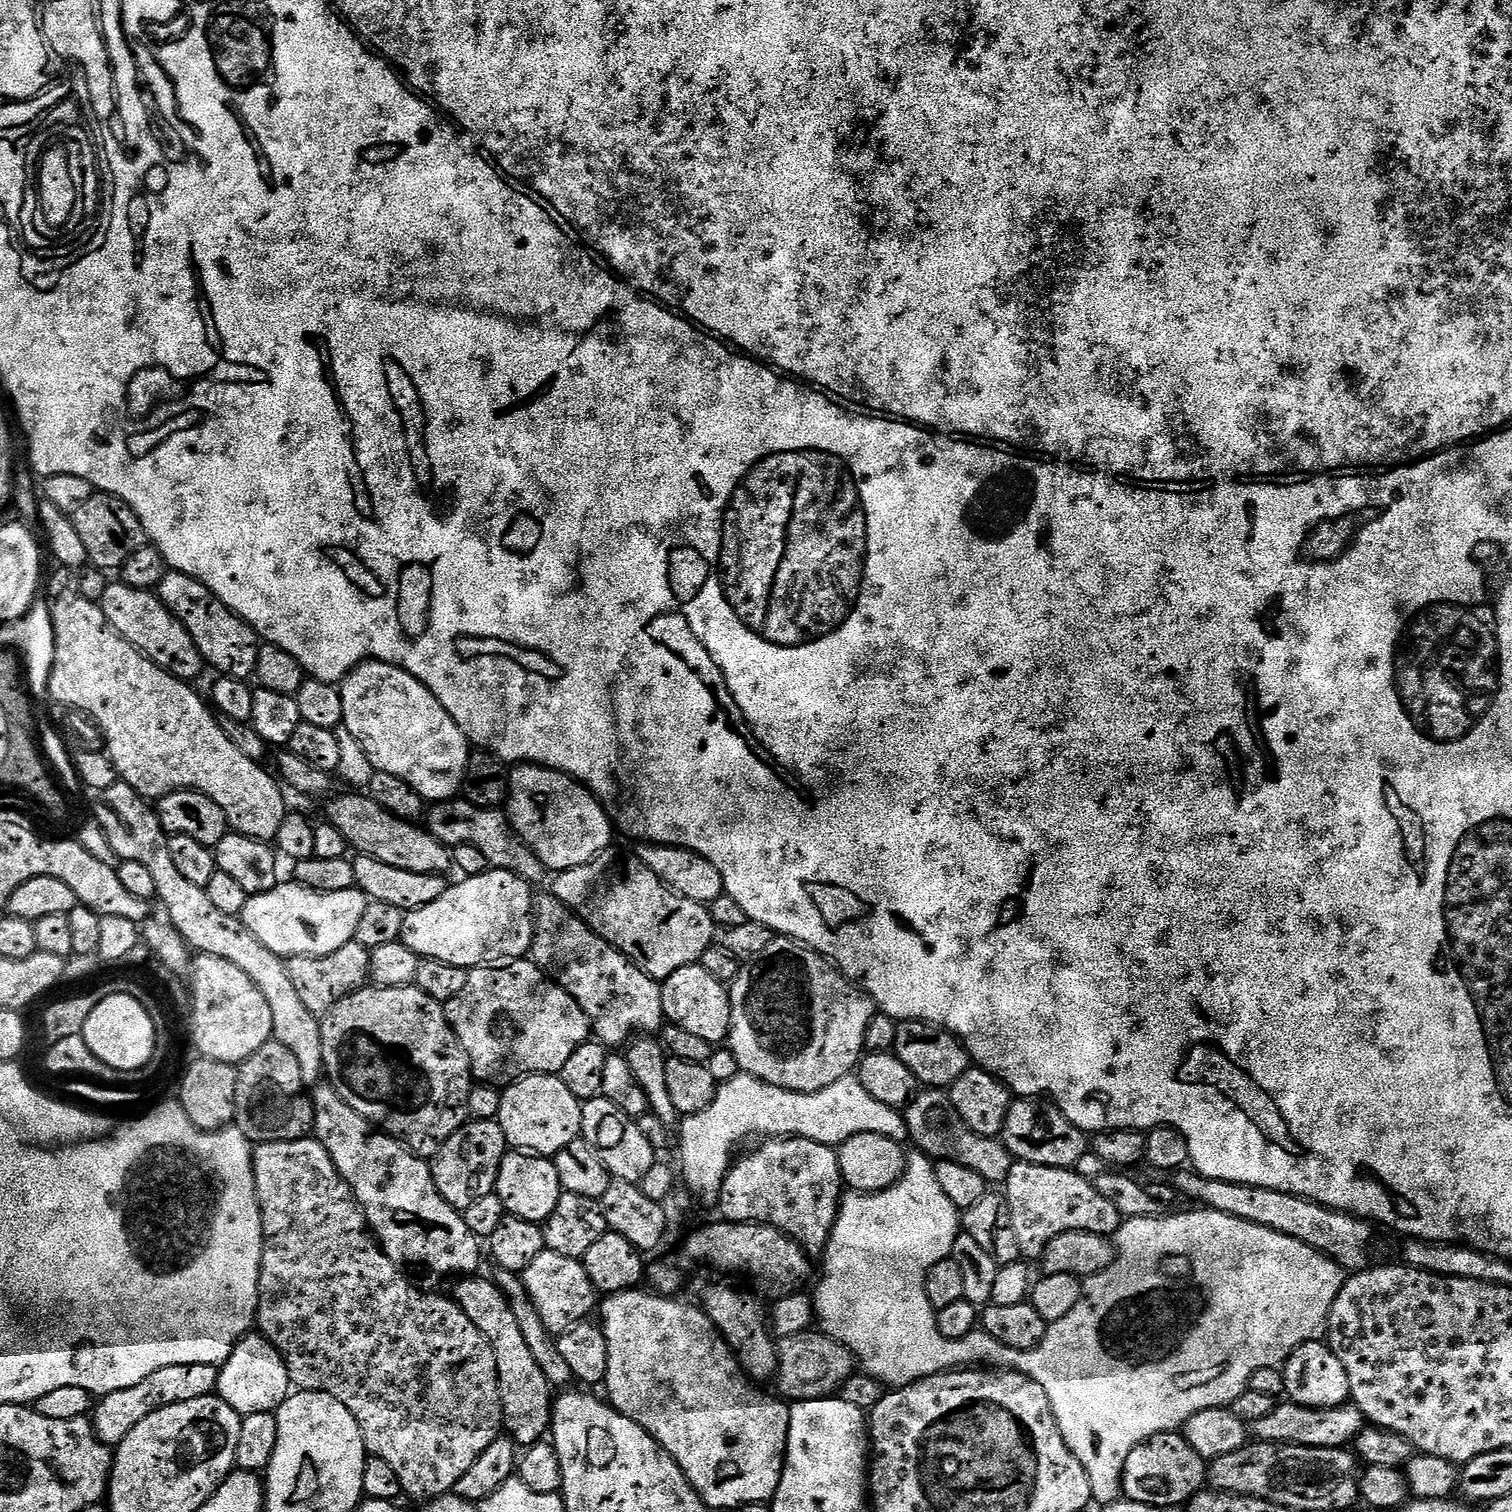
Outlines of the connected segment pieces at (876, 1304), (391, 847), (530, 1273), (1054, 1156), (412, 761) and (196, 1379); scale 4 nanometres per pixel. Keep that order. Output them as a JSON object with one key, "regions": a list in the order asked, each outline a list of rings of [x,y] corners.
{"regions":[[[[901,1182],[891,1188],[885,1188],[882,1192],[852,1190],[840,1201],[840,1213],[836,1215],[832,1236],[828,1240],[828,1247],[824,1250],[822,1257],[824,1273],[820,1276],[820,1285],[814,1288],[816,1315],[823,1331],[845,1344],[856,1357],[859,1367],[871,1376],[875,1376],[886,1386],[911,1384],[913,1380],[920,1380],[923,1376],[933,1376],[935,1372],[947,1372],[957,1366],[970,1366],[974,1364],[974,1360],[984,1360],[987,1356],[992,1360],[1000,1356],[1001,1362],[1004,1363],[1001,1365],[1014,1365],[1015,1371],[1023,1372],[1034,1382],[1038,1382],[1042,1390],[1046,1390],[1046,1398],[1050,1398],[1050,1406],[1054,1410],[1058,1430],[1062,1430],[1062,1438],[1066,1446],[1070,1446],[1074,1458],[1082,1462],[1090,1478],[1093,1501],[1100,1506],[1112,1504],[1115,1500],[1121,1499],[1120,1479],[1126,1458],[1130,1458],[1130,1450],[1134,1450],[1151,1436],[1183,1429],[1184,1423],[1194,1414],[1198,1414],[1198,1410],[1229,1407],[1243,1392],[1248,1391],[1248,1383],[1254,1370],[1283,1365],[1291,1356],[1292,1351],[1308,1340],[1323,1341],[1328,1335],[1328,1315],[1334,1306],[1334,1298],[1338,1298],[1346,1279],[1345,1269],[1341,1268],[1336,1261],[1298,1238],[1290,1238],[1286,1234],[1275,1232],[1261,1224],[1246,1222],[1242,1218],[1225,1212],[1196,1211],[1200,1212],[1180,1212],[1177,1216],[1164,1216],[1165,1214],[1134,1216],[1125,1219],[1114,1234],[1116,1256],[1112,1265],[1102,1270],[1097,1276],[1087,1277],[1083,1281],[1084,1296],[1078,1302],[1078,1306],[1074,1306],[1074,1310],[1070,1310],[1070,1314],[1066,1314],[1062,1319],[1051,1321],[1048,1333],[1044,1335],[1042,1342],[1036,1348],[1031,1348],[1028,1352],[1015,1352],[1013,1348],[1002,1347],[997,1340],[992,1339],[983,1330],[971,1332],[968,1336],[957,1340],[946,1338],[938,1330],[936,1314],[926,1294],[926,1274],[928,1267],[935,1260],[947,1257],[951,1253],[956,1237],[962,1231],[961,1213],[954,1206],[954,1202],[950,1202],[950,1198],[942,1194],[942,1186],[934,1182],[928,1182],[928,1184]]],[[[333,795],[327,801],[326,820],[345,836],[349,846],[357,848],[355,851],[359,855],[373,856],[375,860],[386,862],[386,866],[398,866],[398,870],[410,870],[414,874],[444,874],[447,868],[453,867],[451,851],[442,842],[438,842],[436,836],[429,834],[427,827],[391,816],[367,795],[352,795],[356,796]]],[[[546,1250],[538,1254],[534,1262],[530,1262],[530,1266],[522,1275],[534,1306],[538,1306],[538,1314],[542,1314],[542,1322],[546,1322],[553,1334],[562,1333],[572,1324],[593,1315],[592,1307],[596,1304],[598,1293],[590,1282],[590,1274],[586,1274],[580,1260],[566,1258],[562,1254]]],[[[1032,1098],[1013,1099],[1004,1122],[1003,1144],[1013,1158],[1025,1164],[1075,1169],[1078,1158],[1090,1150],[1089,1137],[1059,1108],[1040,1103],[1044,1102]]],[[[365,660],[353,668],[338,687],[342,694],[342,727],[358,738],[375,771],[394,774],[402,778],[402,782],[410,782],[410,786],[414,786],[414,790],[418,790],[428,802],[448,802],[455,797],[452,796],[455,792],[457,795],[461,791],[470,755],[468,740],[462,730],[458,730],[458,722],[446,714],[446,706],[442,706],[428,687],[414,678],[414,674],[381,660]]],[[[164,1362],[153,1367],[142,1382],[134,1386],[119,1388],[113,1392],[103,1393],[95,1401],[90,1413],[92,1429],[103,1444],[115,1446],[121,1444],[126,1434],[143,1418],[165,1404],[176,1404],[180,1400],[202,1398],[213,1395],[216,1391],[217,1365],[212,1362]]]]}

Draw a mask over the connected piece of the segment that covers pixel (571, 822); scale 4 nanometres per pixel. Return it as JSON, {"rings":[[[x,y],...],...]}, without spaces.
{"rings":[[[524,762],[511,769],[506,815],[516,835],[538,854],[545,869],[552,874],[582,866],[614,844],[613,822],[597,796],[573,776],[540,764]]]}

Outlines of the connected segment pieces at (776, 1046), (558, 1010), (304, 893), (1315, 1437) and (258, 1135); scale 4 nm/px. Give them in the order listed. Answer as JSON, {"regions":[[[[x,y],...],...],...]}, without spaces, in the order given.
{"regions":[[[[776,936],[762,954],[741,963],[730,995],[732,1028],[726,1044],[738,1058],[741,1073],[791,1092],[817,1092],[849,1075],[865,1055],[866,1026],[874,1015],[872,999],[832,961],[788,936]]],[[[528,958],[504,962],[499,966],[471,969],[466,982],[466,990],[462,990],[462,994],[458,994],[458,998],[448,1001],[446,1015],[448,1023],[451,1024],[458,1042],[462,1046],[462,1050],[468,1055],[473,1077],[480,1082],[495,1081],[497,1079],[495,1076],[500,1076],[503,1072],[516,1072],[512,1074],[559,1074],[562,1066],[566,1066],[570,1054],[574,1054],[574,1050],[578,1050],[578,1046],[582,1046],[593,1035],[592,1023],[588,1021],[588,1015],[584,1013],[582,1006],[578,1006],[578,1002],[574,1002],[574,998],[570,998],[570,994],[566,994],[564,988],[559,988],[557,984],[553,984],[547,974]]],[[[280,882],[269,892],[249,896],[239,917],[250,934],[254,934],[254,938],[266,946],[266,950],[285,958],[319,958],[334,954],[342,946],[355,941],[358,921],[362,919],[368,901],[366,893],[357,887],[319,892],[295,882]]],[[[1291,1402],[1277,1403],[1276,1408],[1250,1425],[1257,1441],[1265,1444],[1297,1444],[1307,1448],[1348,1448],[1366,1426],[1362,1410],[1349,1402],[1336,1408],[1307,1408]]],[[[275,1038],[239,1065],[235,1123],[252,1142],[298,1140],[313,1131],[312,1102],[302,1082],[298,1058]]]]}

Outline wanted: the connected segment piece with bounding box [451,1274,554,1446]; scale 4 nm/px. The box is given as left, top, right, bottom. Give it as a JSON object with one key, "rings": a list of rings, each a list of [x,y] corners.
{"rings":[[[468,1274],[455,1283],[457,1284],[453,1286],[451,1295],[466,1318],[470,1318],[474,1326],[478,1326],[478,1330],[494,1350],[500,1383],[502,1424],[507,1435],[520,1446],[541,1443],[552,1427],[554,1388],[549,1384],[548,1376],[542,1374],[542,1366],[538,1366],[534,1354],[530,1354],[530,1346],[526,1346],[526,1338],[522,1338],[522,1330],[518,1326],[518,1318],[514,1318],[514,1310],[510,1310],[502,1290],[491,1279],[484,1277],[483,1280],[480,1274]]]}

